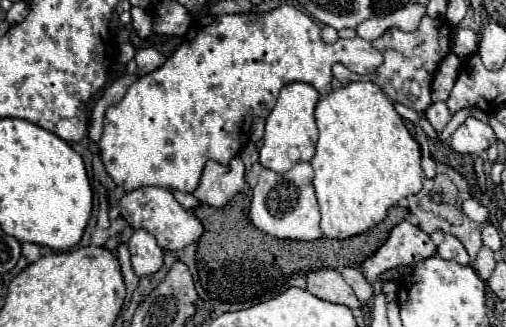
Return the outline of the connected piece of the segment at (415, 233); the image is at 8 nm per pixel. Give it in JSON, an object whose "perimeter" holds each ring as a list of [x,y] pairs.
{"perimeter":[[[401,221],[395,225],[389,233],[389,239],[365,261],[359,263],[359,271],[363,271],[365,279],[369,283],[375,283],[375,279],[399,265],[411,265],[419,263],[431,255],[435,255],[435,245],[429,239],[427,233],[423,233],[419,227]]]}

